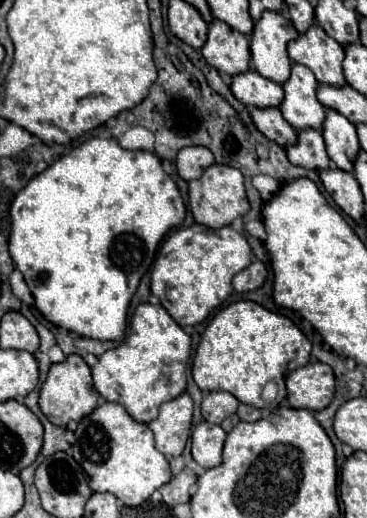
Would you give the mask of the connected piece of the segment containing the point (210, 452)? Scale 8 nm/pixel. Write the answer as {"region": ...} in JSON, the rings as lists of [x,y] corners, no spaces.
{"region":[[[200,423],[192,431],[192,457],[194,461],[204,467],[216,467],[222,463],[222,447],[224,447],[226,431],[214,423]]]}

